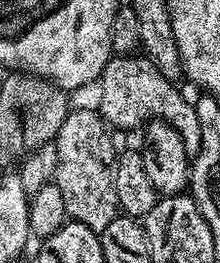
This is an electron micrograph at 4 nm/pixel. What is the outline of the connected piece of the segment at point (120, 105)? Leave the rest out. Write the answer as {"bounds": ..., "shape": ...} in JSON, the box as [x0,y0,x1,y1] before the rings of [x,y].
{"bounds":[97,56,202,157],"shape":[[[112,56],[97,82],[100,95],[97,110],[115,129],[140,128],[152,121],[170,123],[183,137],[184,148],[192,157],[201,151],[202,123],[196,106],[187,102],[176,87],[146,56]]]}

